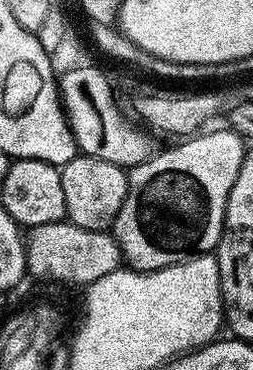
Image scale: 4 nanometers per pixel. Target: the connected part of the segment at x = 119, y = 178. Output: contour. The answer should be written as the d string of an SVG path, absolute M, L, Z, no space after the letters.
M79 154L59 171L61 188L65 191L67 218L74 226L90 230L110 231L115 225L115 217L121 212L121 204L125 204L127 195L127 170L117 164L109 164L109 160L94 158L88 154Z

